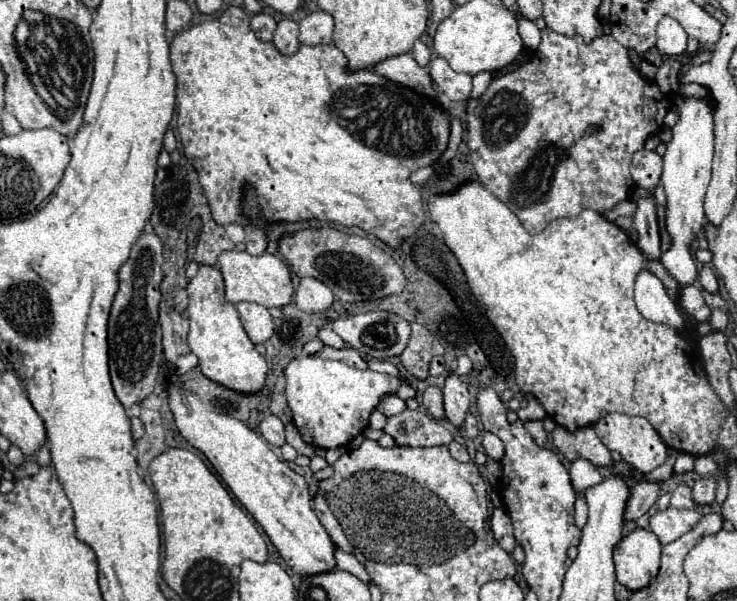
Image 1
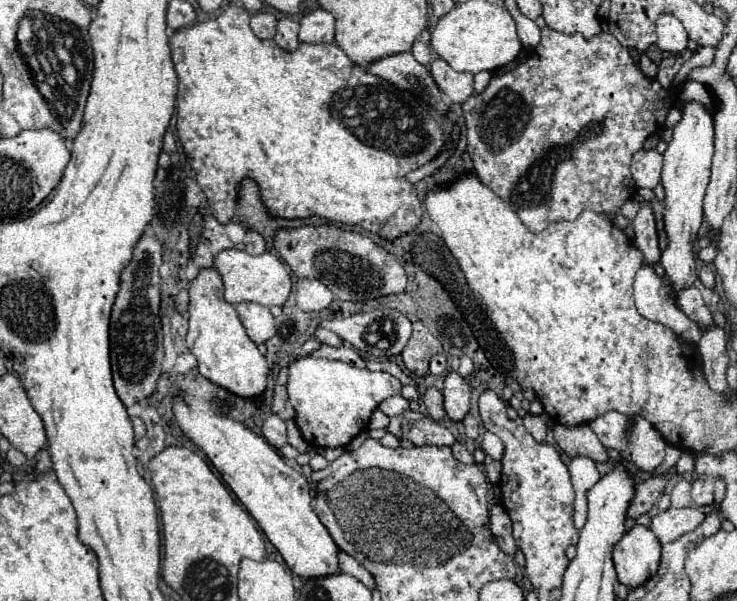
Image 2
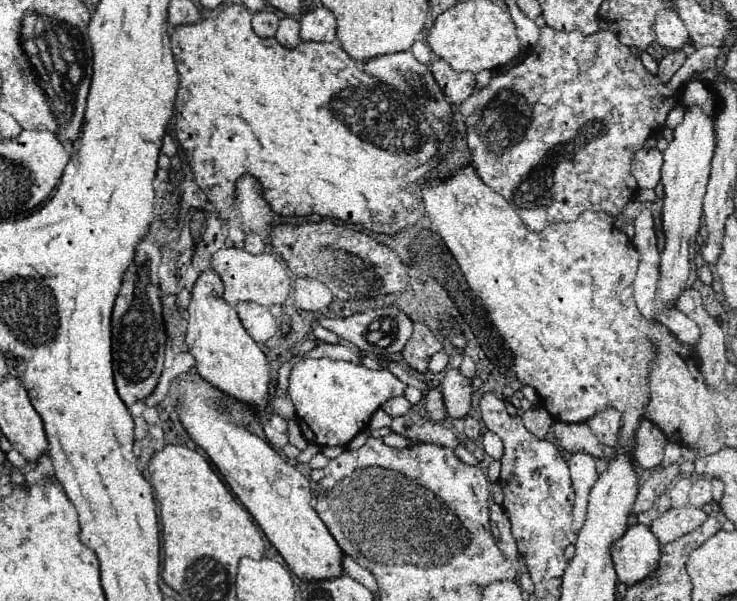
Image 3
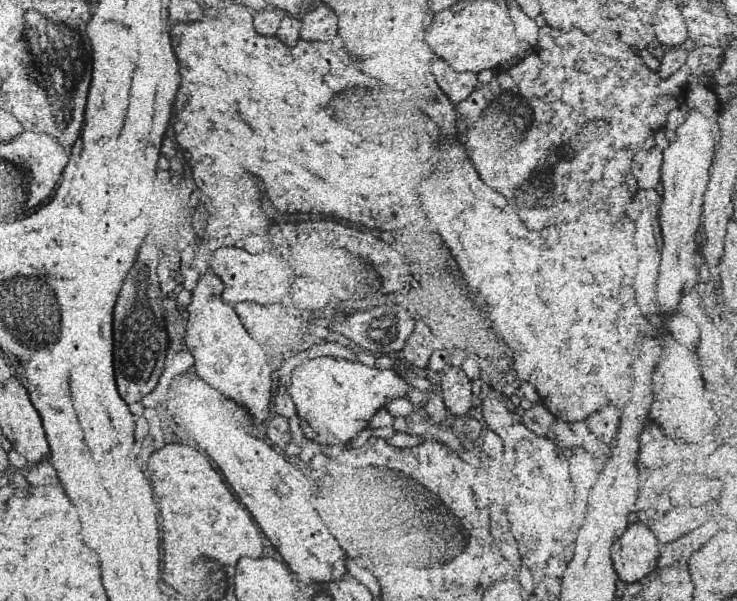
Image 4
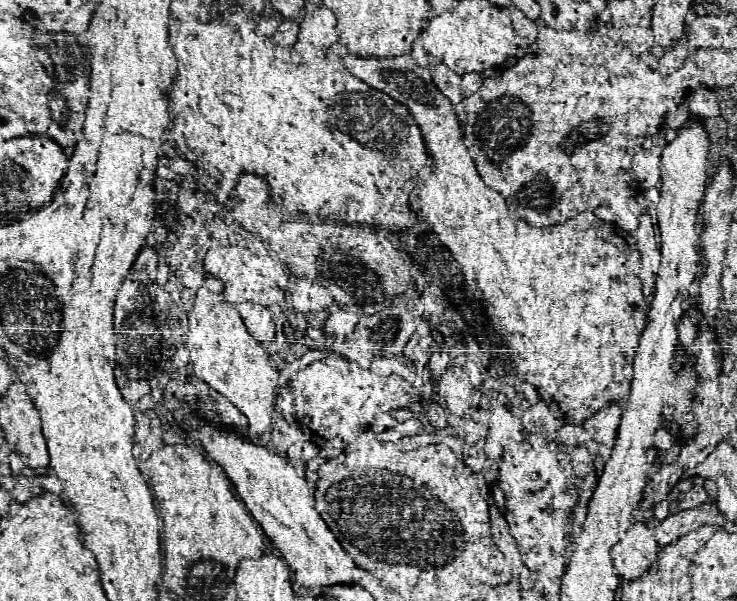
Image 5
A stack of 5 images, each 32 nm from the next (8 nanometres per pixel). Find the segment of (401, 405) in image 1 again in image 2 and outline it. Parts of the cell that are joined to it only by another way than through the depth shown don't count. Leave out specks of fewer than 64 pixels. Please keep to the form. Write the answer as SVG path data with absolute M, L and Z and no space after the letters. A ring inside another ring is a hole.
M390 396L390 398L386 398L380 406L378 406L386 416L398 416L398 414L402 414L402 412L406 412L408 410L408 400L404 400L402 396Z

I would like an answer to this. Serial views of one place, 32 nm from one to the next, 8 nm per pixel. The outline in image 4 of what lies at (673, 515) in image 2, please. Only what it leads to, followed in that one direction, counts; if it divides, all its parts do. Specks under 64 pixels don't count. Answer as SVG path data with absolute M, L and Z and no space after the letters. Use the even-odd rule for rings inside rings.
M680 506L680 508L672 508L668 514L660 516L654 526L652 526L652 534L658 538L658 542L670 544L674 540L678 540L680 536L696 530L698 526L702 526L710 516L702 510L702 508L690 508L690 506Z

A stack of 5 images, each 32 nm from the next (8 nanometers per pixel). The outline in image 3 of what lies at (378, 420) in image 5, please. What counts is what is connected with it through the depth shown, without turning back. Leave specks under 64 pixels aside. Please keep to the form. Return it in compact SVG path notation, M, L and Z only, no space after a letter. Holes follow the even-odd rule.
M378 408L378 410L374 412L372 420L370 420L370 428L372 428L372 430L378 430L378 428L386 428L388 424L390 424L390 416L388 416L382 408Z

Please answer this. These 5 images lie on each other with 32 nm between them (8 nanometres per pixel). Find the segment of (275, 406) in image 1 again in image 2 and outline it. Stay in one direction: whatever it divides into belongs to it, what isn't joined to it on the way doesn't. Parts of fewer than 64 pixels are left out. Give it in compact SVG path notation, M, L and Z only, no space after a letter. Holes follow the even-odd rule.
M282 368L276 376L276 386L274 386L274 398L272 398L272 412L278 414L282 420L290 420L294 416L294 410L288 402L288 394L286 394L286 368Z

